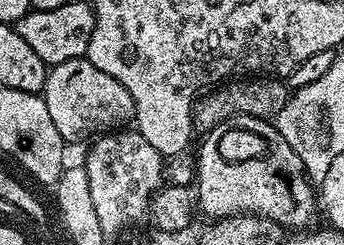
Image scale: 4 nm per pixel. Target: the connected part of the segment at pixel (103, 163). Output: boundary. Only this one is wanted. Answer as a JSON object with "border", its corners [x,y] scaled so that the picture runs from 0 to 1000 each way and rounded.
{"border":[[[395,527],[299,547],[262,600],[241,690],[256,714],[267,829],[276,833],[282,890],[297,918],[355,927],[363,910],[419,902],[433,882],[442,792],[474,751],[483,665],[471,629]]]}

